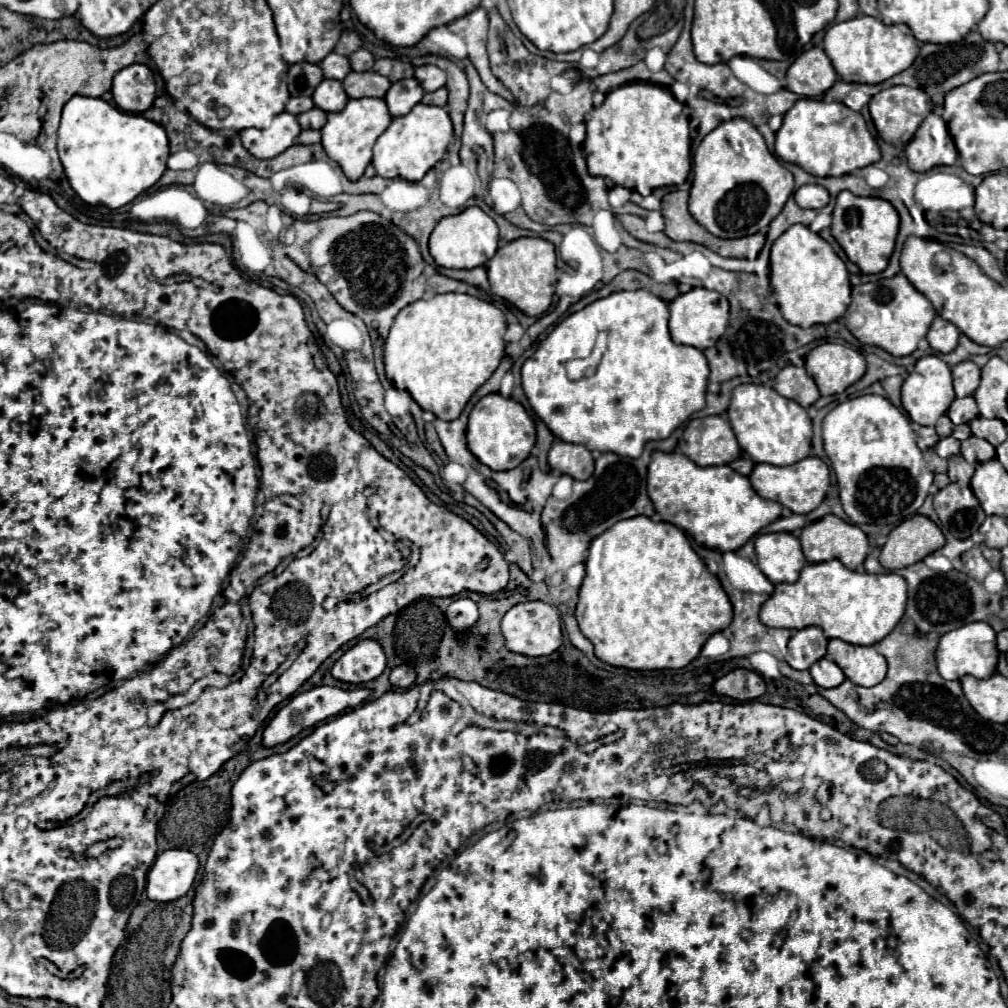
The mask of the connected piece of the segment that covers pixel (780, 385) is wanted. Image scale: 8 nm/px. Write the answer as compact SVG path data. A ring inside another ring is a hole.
M793 364L785 366L775 376L773 388L781 396L795 400L803 408L809 408L819 398L819 388L815 386L813 378L805 372L805 368L799 368L799 366L793 366Z

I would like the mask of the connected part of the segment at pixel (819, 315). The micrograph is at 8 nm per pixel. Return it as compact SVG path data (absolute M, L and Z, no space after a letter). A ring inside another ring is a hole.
M803 224L791 226L787 232L783 232L771 246L771 286L773 286L773 298L777 300L777 306L781 314L787 318L787 322L809 328L815 324L829 324L833 320L839 320L849 302L851 302L851 282L849 282L849 272L845 262L835 254L831 244L823 240L819 234L811 232Z

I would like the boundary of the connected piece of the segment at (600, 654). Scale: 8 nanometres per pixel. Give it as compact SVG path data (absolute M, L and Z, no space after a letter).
M644 515L617 522L591 542L585 570L575 616L581 632L593 642L595 656L611 666L629 670L683 668L699 656L711 634L731 624L733 606L719 578L707 570L685 532L669 522L655 522Z

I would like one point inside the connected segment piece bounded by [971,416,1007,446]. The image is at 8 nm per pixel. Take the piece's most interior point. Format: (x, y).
(994, 431)

